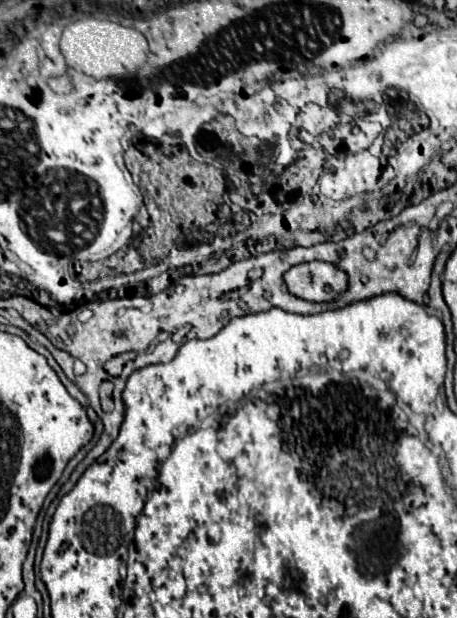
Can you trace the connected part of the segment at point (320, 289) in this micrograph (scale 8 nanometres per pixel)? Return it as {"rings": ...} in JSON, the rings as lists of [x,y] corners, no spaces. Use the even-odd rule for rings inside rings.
{"rings":[[[307,262],[287,270],[289,292],[309,302],[331,302],[347,290],[347,274],[327,262]]]}

